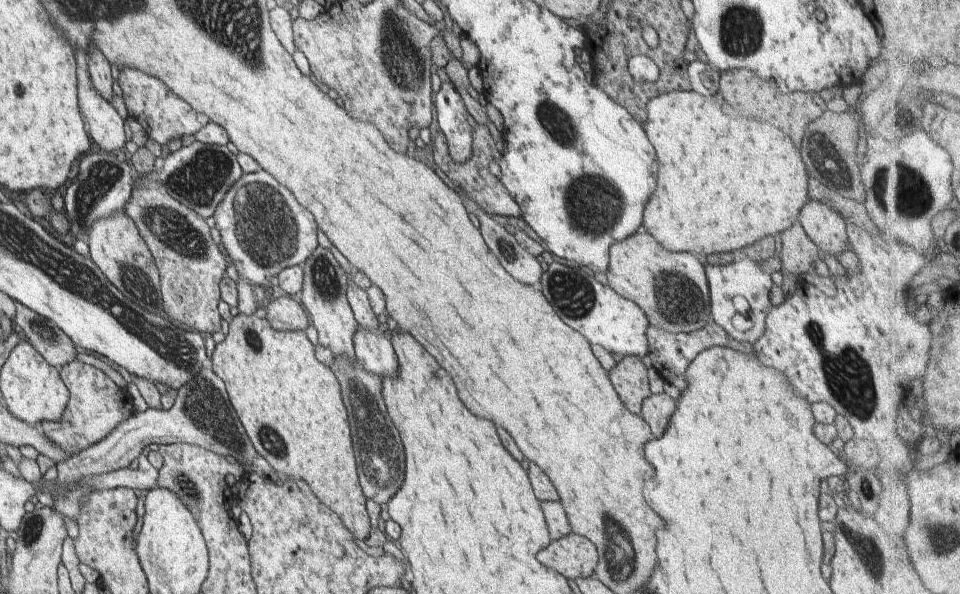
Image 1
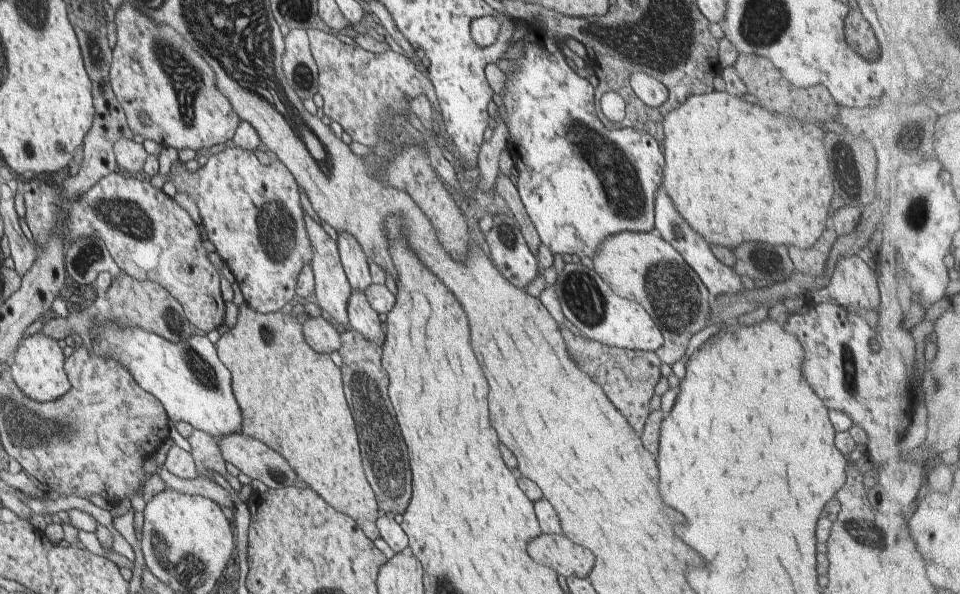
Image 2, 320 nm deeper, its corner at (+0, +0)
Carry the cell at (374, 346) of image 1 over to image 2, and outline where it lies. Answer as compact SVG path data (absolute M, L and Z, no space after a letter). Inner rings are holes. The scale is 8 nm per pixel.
M351 291L347 302L349 328L357 330L364 338L382 344L385 333L378 313L370 306L365 291Z

